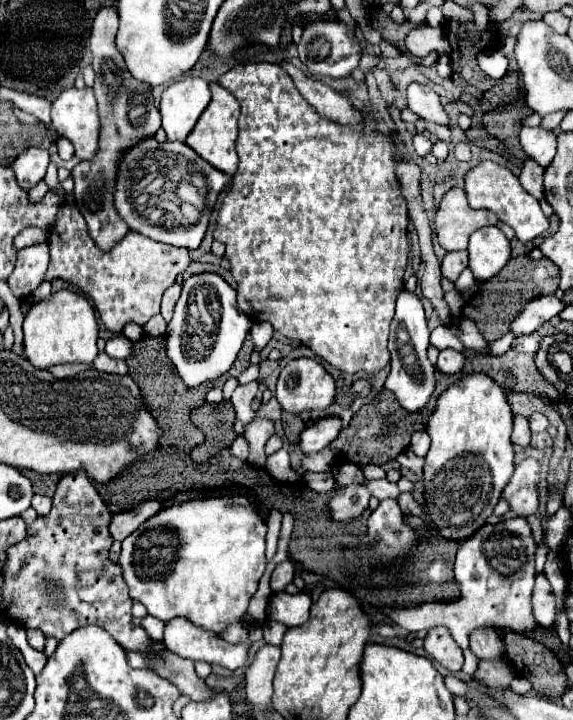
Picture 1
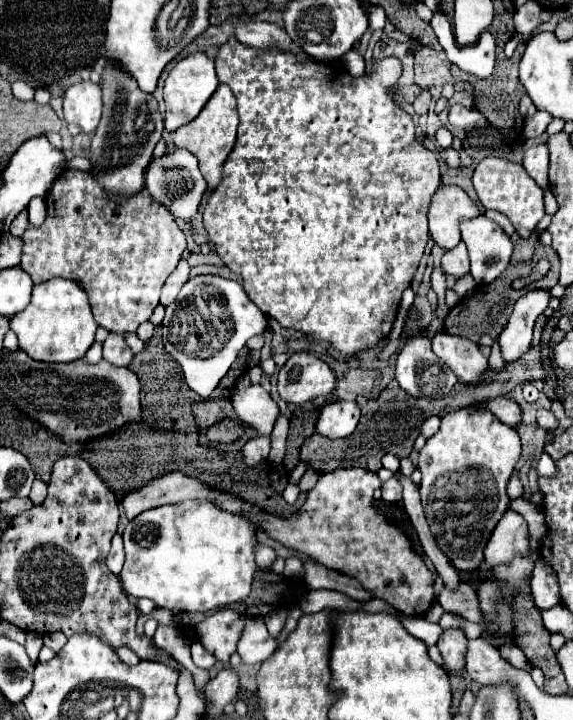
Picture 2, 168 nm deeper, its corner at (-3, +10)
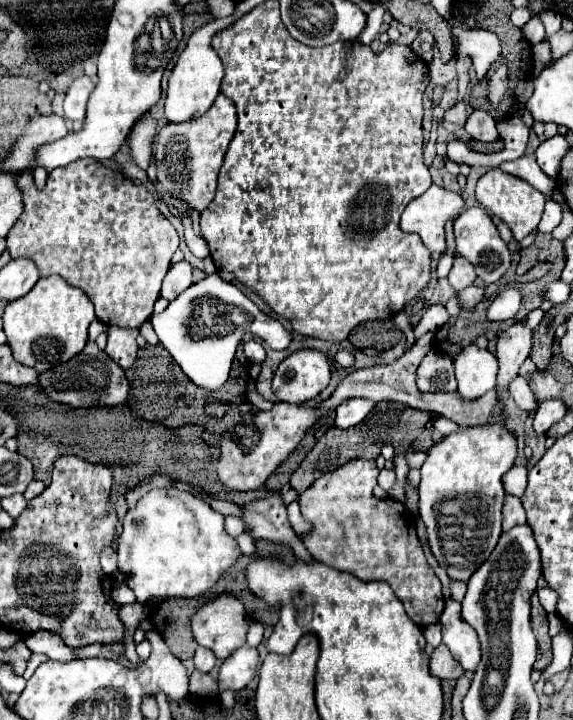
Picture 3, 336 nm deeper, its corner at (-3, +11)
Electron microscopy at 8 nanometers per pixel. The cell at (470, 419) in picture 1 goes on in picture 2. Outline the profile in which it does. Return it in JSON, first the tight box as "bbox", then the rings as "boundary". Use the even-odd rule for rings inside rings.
{"bbox":[419,405,521,571],"boundary":[[[481,405],[453,409],[441,417],[439,431],[427,439],[419,451],[419,471],[423,473],[421,501],[427,523],[437,545],[459,571],[481,567],[483,547],[489,533],[509,507],[505,493],[509,477],[521,455],[521,441],[513,427],[497,421]]]}

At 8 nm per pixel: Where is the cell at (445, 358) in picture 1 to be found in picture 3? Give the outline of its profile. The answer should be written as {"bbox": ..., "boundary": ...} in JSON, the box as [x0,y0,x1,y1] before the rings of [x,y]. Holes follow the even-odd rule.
{"bbox":[455,344,497,400],"boundary":[[[475,344],[465,346],[455,358],[455,378],[459,394],[467,400],[481,398],[485,392],[495,388],[497,380],[497,358],[489,350],[477,348]]]}

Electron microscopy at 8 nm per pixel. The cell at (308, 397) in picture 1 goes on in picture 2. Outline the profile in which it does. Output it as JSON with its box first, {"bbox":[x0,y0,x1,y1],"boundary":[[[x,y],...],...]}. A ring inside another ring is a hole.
{"bbox":[279,353,335,403],"boundary":[[[295,353],[289,357],[289,361],[281,367],[279,371],[279,395],[281,399],[285,399],[287,403],[307,403],[315,397],[325,397],[329,395],[333,389],[335,389],[335,375],[333,371],[329,369],[329,365],[315,357],[315,355],[309,355],[309,353]]]}

